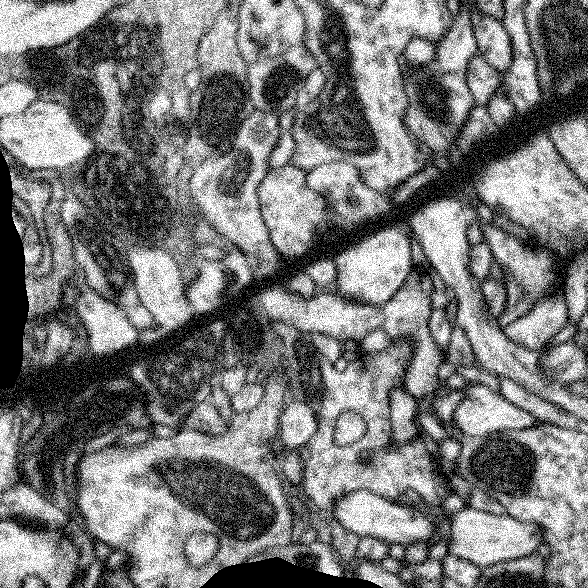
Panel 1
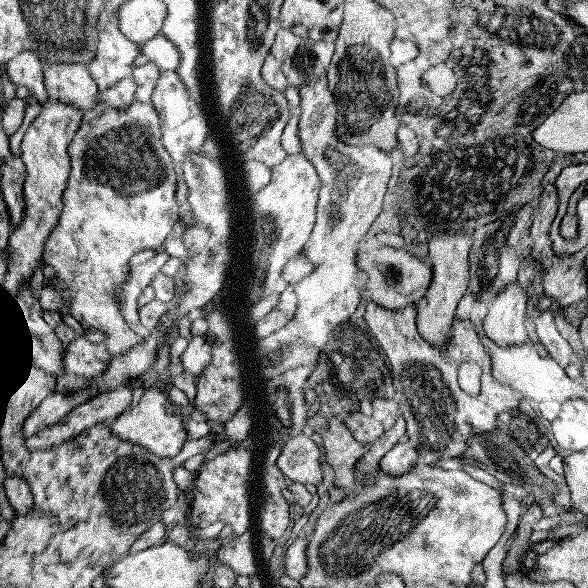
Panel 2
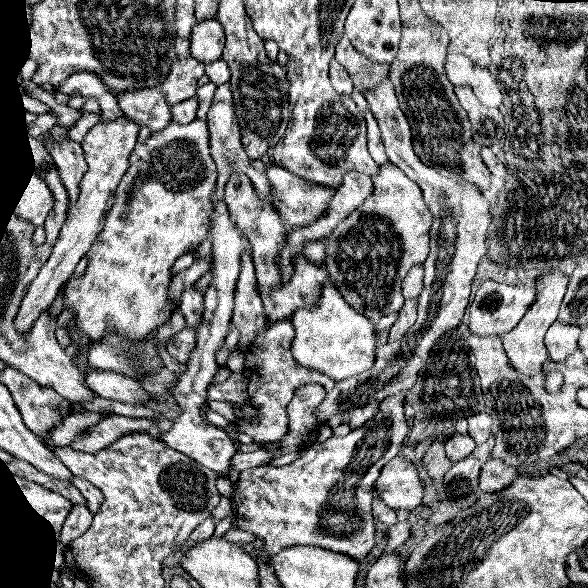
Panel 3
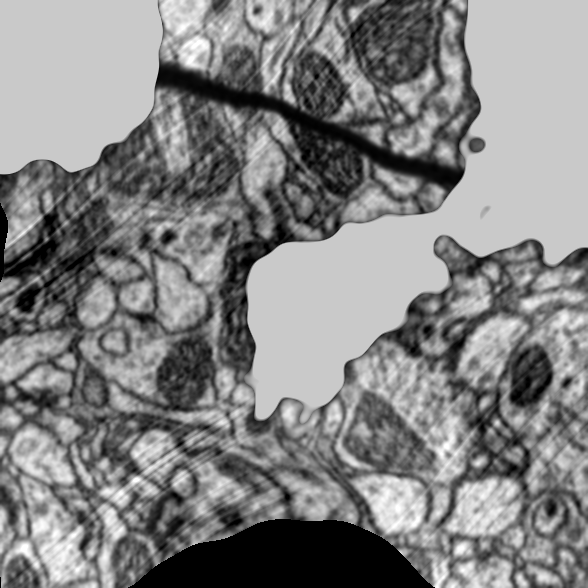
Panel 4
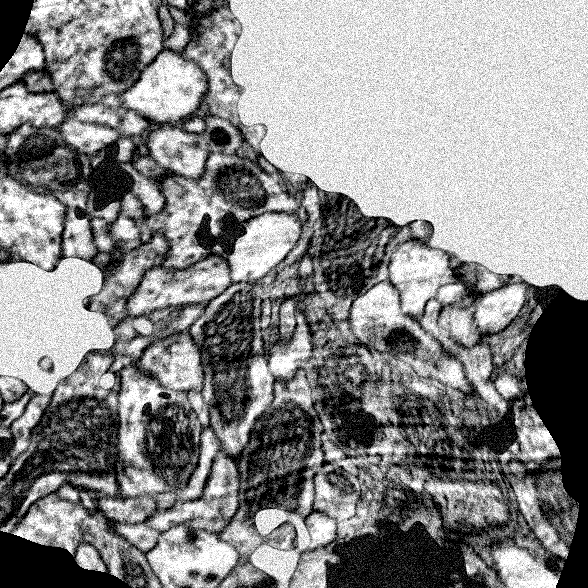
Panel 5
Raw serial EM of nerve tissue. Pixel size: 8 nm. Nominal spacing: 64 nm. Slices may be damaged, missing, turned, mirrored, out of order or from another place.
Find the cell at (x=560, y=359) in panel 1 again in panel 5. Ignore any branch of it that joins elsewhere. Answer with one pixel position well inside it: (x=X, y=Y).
(x=81, y=135)

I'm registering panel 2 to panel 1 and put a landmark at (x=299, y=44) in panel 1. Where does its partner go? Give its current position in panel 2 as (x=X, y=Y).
(x=286, y=31)

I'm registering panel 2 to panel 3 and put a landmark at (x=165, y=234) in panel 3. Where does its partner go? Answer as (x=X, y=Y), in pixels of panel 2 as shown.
(x=125, y=234)

